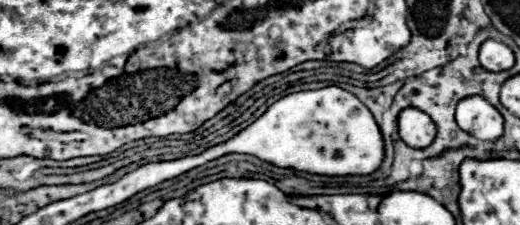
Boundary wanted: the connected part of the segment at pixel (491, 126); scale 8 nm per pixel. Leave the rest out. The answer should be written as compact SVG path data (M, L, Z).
M466 97L456 107L458 127L480 141L498 141L504 133L504 119L496 107L492 107L484 97Z

